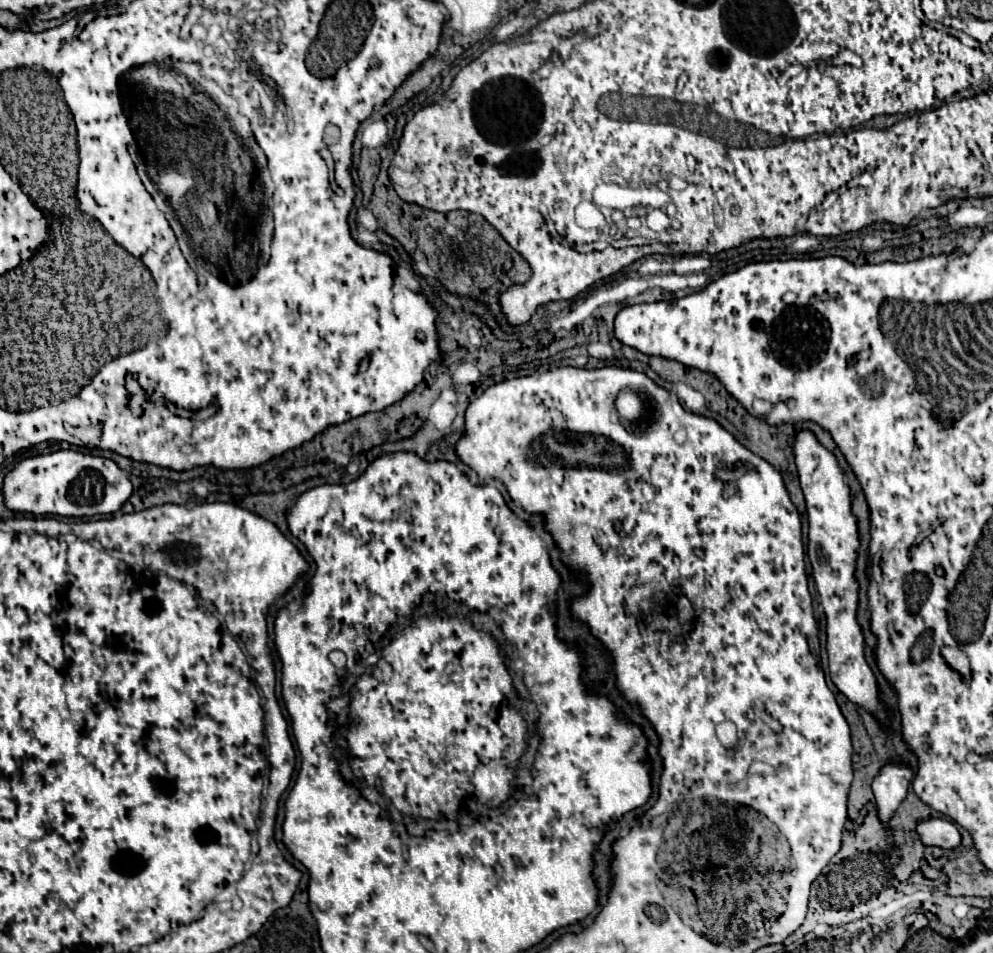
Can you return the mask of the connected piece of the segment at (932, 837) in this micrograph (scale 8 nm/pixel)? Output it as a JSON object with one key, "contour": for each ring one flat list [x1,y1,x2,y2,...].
{"contour":[[940,818,924,820,918,824,918,834,926,846,940,846,940,848,954,848,960,844,960,832,958,828]]}

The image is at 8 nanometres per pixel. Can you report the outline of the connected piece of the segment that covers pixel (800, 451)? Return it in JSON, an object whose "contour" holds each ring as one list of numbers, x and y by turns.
{"contour":[[802,430,796,436,794,444,796,466,800,474,800,484,804,490,806,506,808,506,808,558,814,568,816,588,822,600,822,608,828,620,828,658,830,658,830,678,836,688,848,696,850,702,866,708,878,720,886,722,888,712,886,706,878,700,878,686,870,666,864,660,864,636,860,632,860,624,856,620,858,606,858,584,854,578,856,570,856,550,858,542,858,526,856,518,850,512,850,488,844,482,842,470,832,452,828,452,812,432]]}

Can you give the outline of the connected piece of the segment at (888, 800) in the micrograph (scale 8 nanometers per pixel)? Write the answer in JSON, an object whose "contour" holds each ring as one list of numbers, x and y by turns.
{"contour":[[888,764,882,768,878,778,872,782,872,792,876,798,878,820,884,828,890,830,890,820,906,798,906,788,910,786,912,770,904,764]]}

